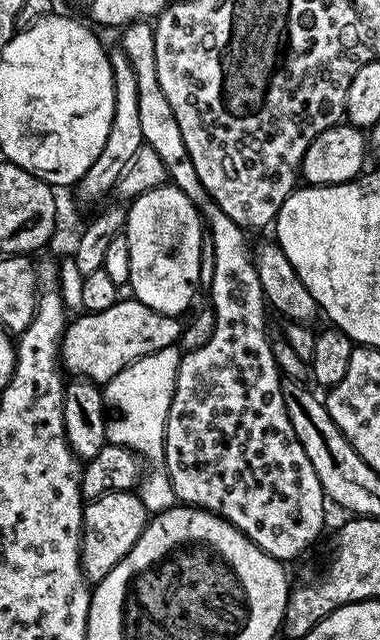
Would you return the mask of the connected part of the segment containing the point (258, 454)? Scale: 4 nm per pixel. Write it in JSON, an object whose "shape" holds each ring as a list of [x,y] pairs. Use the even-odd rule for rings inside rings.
{"shape":[[[147,21],[128,23],[122,28],[121,34],[121,50],[129,57],[129,65],[133,65],[133,77],[137,77],[137,110],[143,142],[153,149],[153,153],[157,153],[162,170],[171,174],[170,182],[180,187],[185,197],[189,197],[189,201],[199,208],[205,228],[205,243],[209,248],[209,267],[211,263],[209,307],[215,313],[215,328],[213,337],[209,337],[201,349],[193,349],[180,358],[173,401],[169,405],[167,432],[163,438],[165,470],[176,500],[229,520],[260,549],[279,562],[289,563],[320,535],[325,521],[327,498],[321,489],[321,481],[317,481],[313,464],[309,462],[309,457],[305,457],[305,449],[301,449],[301,441],[297,441],[297,433],[293,433],[289,413],[285,413],[283,383],[271,352],[271,339],[267,335],[269,304],[263,296],[253,251],[251,255],[247,248],[244,228],[239,227],[233,217],[226,215],[212,201],[197,177],[197,169],[193,169],[193,161],[181,137],[181,128],[177,126],[177,117],[173,117],[173,109],[169,109],[169,101],[161,85],[157,85],[152,24]]]}

